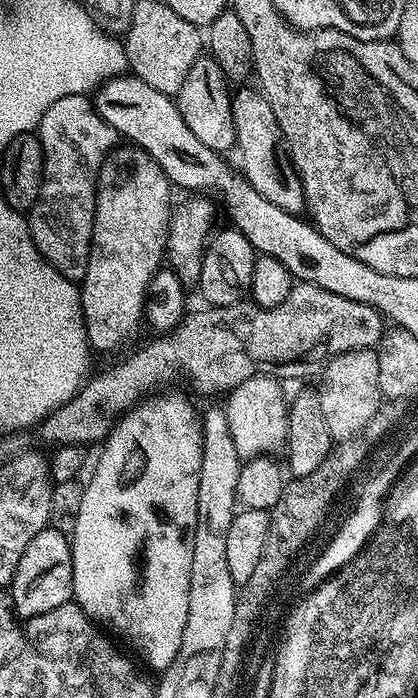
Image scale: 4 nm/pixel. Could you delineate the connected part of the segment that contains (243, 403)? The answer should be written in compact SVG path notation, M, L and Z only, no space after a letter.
M275 375L255 376L246 382L242 382L233 392L227 393L224 413L230 422L230 438L234 438L234 446L238 446L238 454L241 458L267 457L285 447L288 443L288 400L284 388L276 381Z

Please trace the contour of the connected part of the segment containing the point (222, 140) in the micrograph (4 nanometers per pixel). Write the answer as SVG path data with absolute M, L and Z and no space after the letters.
M201 54L188 70L174 97L178 110L190 126L190 131L202 141L202 146L210 146L210 150L221 154L233 151L236 143L234 118L232 117L232 97L229 81L225 80L218 62L212 60L211 55Z

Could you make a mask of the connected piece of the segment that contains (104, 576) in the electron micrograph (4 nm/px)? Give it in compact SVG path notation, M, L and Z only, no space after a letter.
M160 394L149 395L147 398L141 399L139 402L133 404L132 407L117 420L116 425L112 427L112 431L108 433L106 439L103 441L102 447L99 449L99 451L101 450L100 457L96 460L96 469L93 470L92 477L86 480L84 484L82 506L78 506L74 517L74 523L76 523L76 525L73 526L72 532L70 531L70 543L72 546L72 595L75 604L80 607L92 621L99 622L101 625L109 624L109 626L113 628L111 631L115 633L117 637L125 636L125 638L148 659L150 667L156 668L155 670L163 670L170 666L170 662L174 662L174 658L178 654L178 646L182 646L182 630L186 630L186 614L190 606L190 562L194 562L194 526L198 522L198 470L202 470L202 430L200 429L202 416L199 411L196 413L195 406L184 396L156 395Z

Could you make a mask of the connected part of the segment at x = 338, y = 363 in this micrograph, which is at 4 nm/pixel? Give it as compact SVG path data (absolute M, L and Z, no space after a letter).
M376 348L340 352L331 357L323 368L324 377L318 383L318 395L322 398L322 415L326 418L326 426L333 441L352 439L370 422L382 403Z

